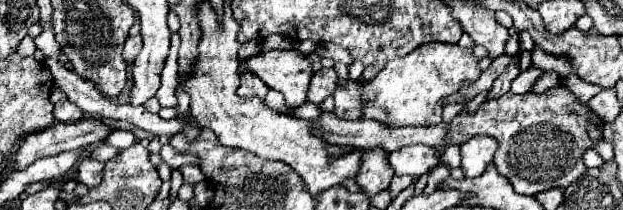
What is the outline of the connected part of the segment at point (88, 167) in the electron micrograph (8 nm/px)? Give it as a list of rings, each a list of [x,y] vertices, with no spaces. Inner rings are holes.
[[[83,159],[81,165],[79,165],[79,181],[83,185],[87,185],[89,189],[91,187],[97,187],[101,177],[103,177],[103,163],[101,161],[95,161],[95,159]]]

